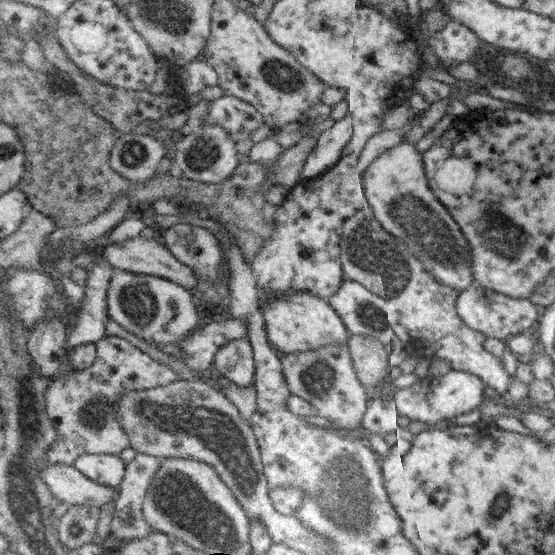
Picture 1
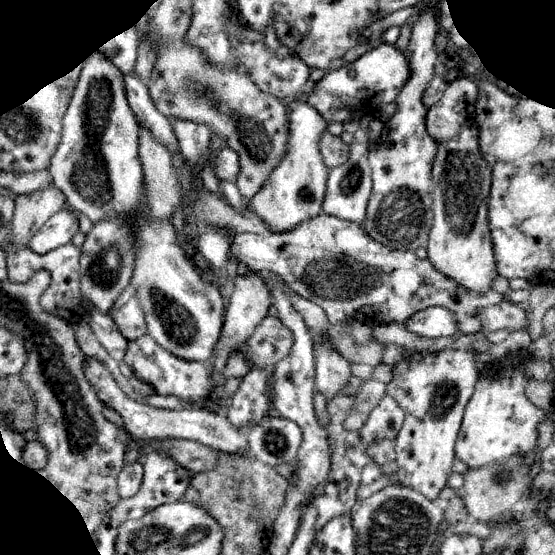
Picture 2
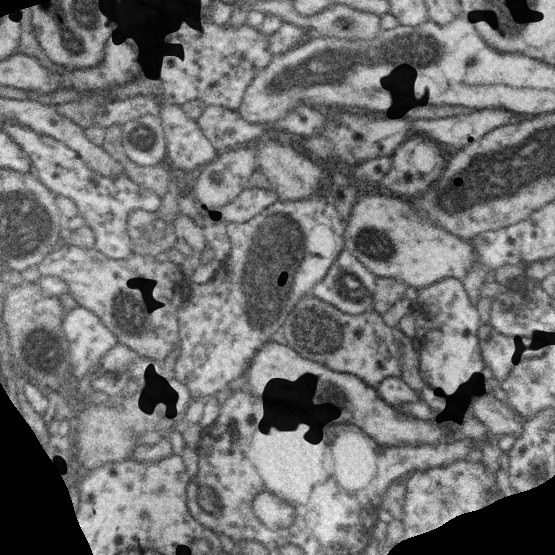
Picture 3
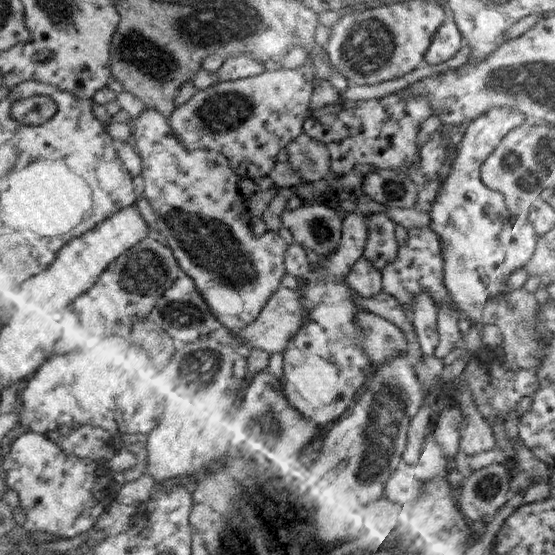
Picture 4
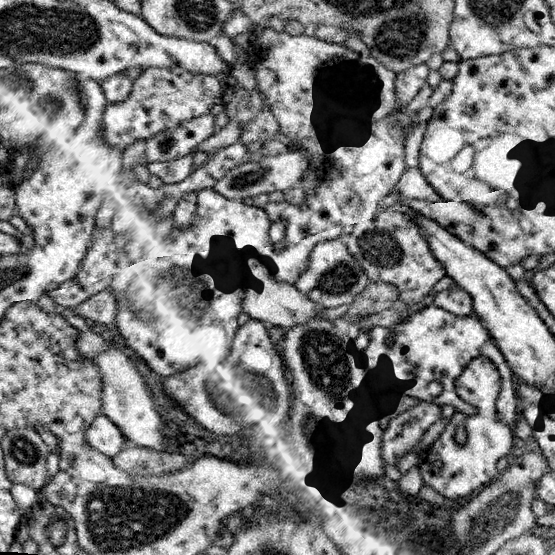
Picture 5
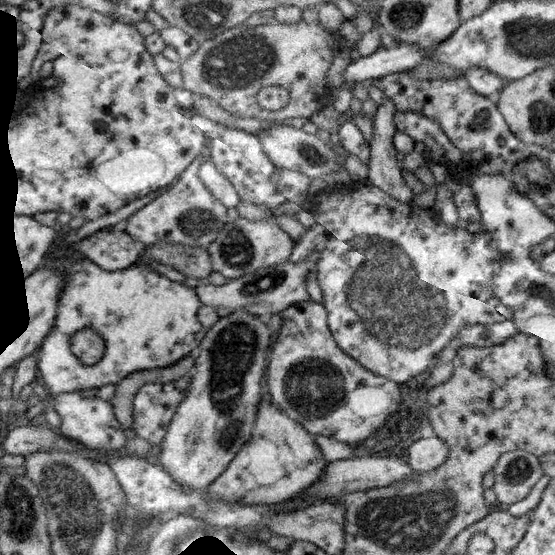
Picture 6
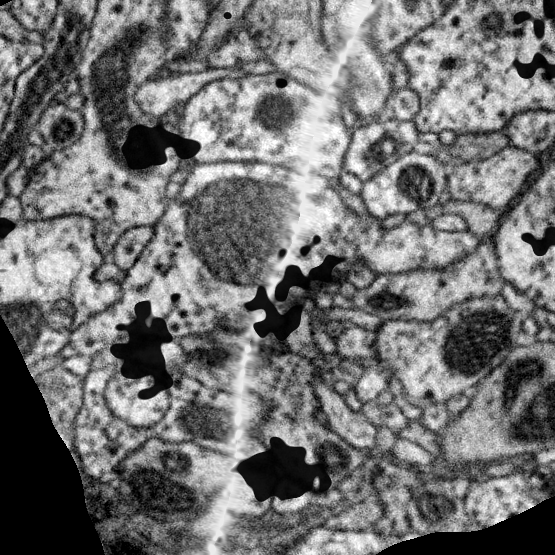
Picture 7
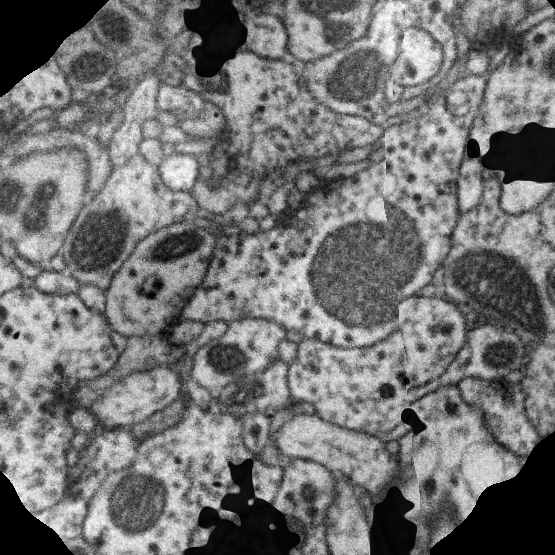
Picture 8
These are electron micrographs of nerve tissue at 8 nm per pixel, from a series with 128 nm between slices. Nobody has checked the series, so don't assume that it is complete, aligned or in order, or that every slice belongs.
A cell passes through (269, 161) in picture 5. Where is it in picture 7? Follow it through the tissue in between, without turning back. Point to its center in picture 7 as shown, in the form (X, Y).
(425, 294)

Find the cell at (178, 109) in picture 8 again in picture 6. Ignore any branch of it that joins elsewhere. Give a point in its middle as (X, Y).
(384, 170)

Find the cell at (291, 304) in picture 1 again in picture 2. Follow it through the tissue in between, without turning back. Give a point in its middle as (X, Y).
(293, 192)

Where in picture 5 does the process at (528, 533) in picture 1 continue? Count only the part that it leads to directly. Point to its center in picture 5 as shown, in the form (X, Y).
(457, 471)

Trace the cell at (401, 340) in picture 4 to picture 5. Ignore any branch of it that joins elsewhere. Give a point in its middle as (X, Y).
(100, 310)

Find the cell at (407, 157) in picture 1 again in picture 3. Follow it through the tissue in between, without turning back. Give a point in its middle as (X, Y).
(278, 372)

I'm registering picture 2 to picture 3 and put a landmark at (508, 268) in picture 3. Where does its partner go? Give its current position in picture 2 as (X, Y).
(284, 48)

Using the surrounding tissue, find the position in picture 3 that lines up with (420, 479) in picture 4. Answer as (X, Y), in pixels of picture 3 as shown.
(431, 8)

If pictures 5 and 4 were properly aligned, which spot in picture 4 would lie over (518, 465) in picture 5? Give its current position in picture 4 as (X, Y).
(1, 491)

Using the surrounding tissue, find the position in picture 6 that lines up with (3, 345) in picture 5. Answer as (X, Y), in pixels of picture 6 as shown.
(550, 372)

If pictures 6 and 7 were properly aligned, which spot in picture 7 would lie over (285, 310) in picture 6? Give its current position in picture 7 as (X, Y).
(340, 149)

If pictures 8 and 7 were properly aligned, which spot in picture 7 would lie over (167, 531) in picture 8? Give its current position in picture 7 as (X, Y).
(525, 39)

